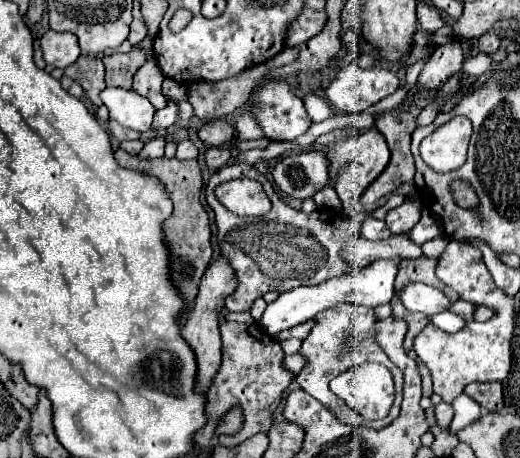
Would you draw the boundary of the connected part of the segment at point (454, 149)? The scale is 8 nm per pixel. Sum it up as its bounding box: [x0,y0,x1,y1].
[421,116,471,172]

